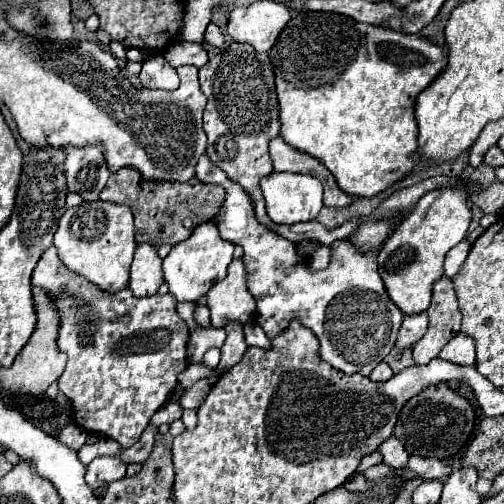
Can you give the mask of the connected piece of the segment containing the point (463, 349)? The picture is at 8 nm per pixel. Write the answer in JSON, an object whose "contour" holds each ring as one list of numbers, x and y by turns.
{"contour":[[457,334,447,342,447,346,441,350,439,358,449,360,457,366,475,366,475,342,473,338,465,334]]}

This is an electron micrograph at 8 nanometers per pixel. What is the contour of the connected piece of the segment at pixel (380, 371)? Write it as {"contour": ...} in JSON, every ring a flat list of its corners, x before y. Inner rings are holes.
{"contour":[[381,362,373,372,371,372,371,380,373,382,385,382,385,380,389,380,393,376,393,370,389,368,389,364,385,364,385,362]]}

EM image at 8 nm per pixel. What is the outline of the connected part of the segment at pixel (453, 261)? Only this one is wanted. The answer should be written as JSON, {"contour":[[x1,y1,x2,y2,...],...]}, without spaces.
{"contour":[[465,238,465,240,461,240,461,242,447,254,447,258,445,258,445,276,453,278,453,276,459,272,459,268,461,268,461,264,465,262,471,246,473,246,473,244]]}

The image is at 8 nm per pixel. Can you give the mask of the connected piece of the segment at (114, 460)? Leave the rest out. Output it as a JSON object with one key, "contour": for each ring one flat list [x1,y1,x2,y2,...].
{"contour":[[119,454,115,456,99,456,87,466,87,484,95,490,99,486,107,486,115,480,121,480,125,476,127,462,121,460]]}

